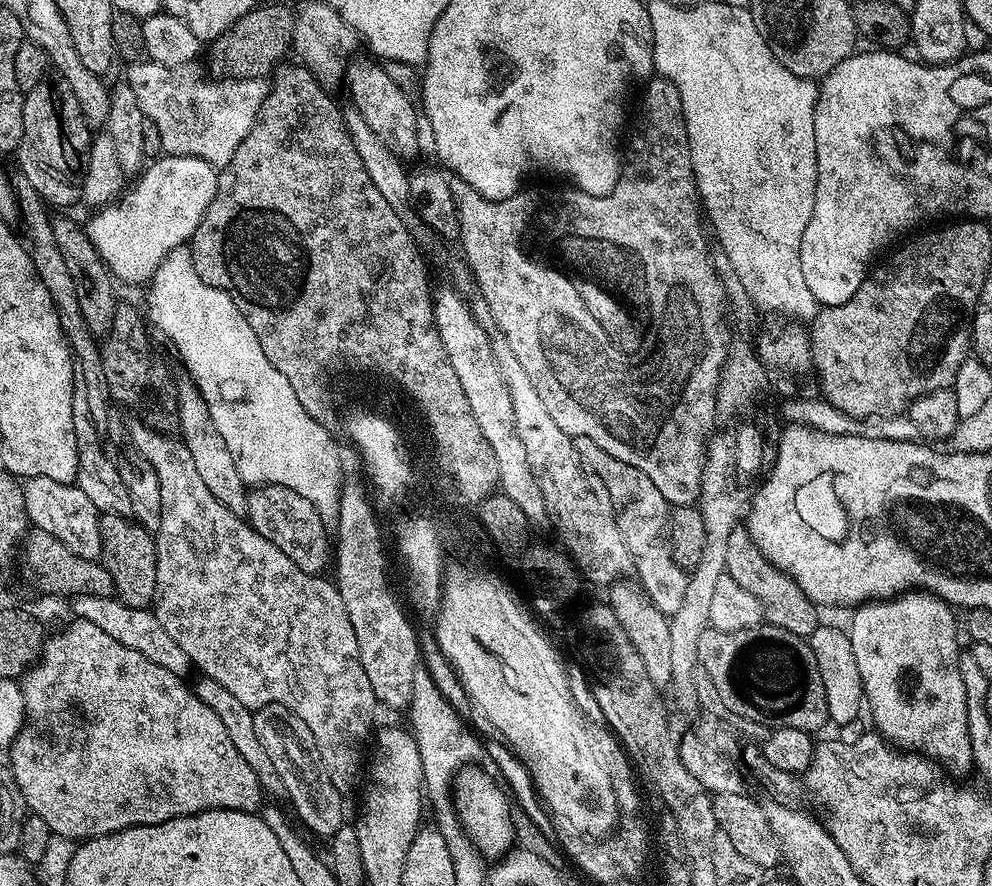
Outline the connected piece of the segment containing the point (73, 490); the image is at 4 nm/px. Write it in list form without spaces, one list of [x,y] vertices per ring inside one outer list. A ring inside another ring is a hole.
[[[29,476],[23,481],[26,498],[26,514],[32,528],[46,530],[46,534],[54,534],[58,542],[66,542],[74,554],[81,558],[97,559],[104,551],[104,543],[100,537],[101,513],[96,511],[94,502],[86,498],[75,483],[63,484],[54,482],[54,478]]]

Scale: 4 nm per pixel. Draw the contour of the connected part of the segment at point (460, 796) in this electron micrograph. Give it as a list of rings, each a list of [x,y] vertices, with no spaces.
[[[480,766],[461,769],[453,781],[453,791],[456,810],[465,834],[472,839],[474,846],[478,846],[481,856],[495,862],[513,851],[516,828],[512,825],[513,807],[510,805],[509,793],[501,787],[497,777],[489,772],[483,772]]]

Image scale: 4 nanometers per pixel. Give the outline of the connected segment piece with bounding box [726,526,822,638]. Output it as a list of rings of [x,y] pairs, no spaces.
[[[738,526],[730,530],[730,538],[726,542],[726,575],[734,578],[738,586],[743,586],[750,594],[754,594],[754,598],[758,598],[767,623],[805,638],[820,628],[821,609],[800,589],[798,582],[794,582],[785,572],[778,570],[778,566],[774,566],[766,558],[766,554],[758,550],[747,527]]]

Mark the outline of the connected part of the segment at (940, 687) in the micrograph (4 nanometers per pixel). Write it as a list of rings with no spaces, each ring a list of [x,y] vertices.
[[[913,590],[902,592],[899,596],[894,596],[890,600],[873,600],[866,604],[861,604],[855,609],[852,616],[852,625],[847,625],[846,631],[850,638],[850,646],[854,646],[854,662],[858,662],[858,674],[862,674],[862,686],[866,697],[867,711],[872,711],[872,720],[875,731],[879,732],[889,744],[901,749],[919,752],[935,760],[937,764],[943,766],[949,773],[972,772],[972,747],[970,746],[970,730],[966,722],[966,688],[962,686],[962,670],[960,669],[960,640],[956,637],[956,616],[952,605],[946,603],[942,598],[938,598],[932,592],[923,590]]]

